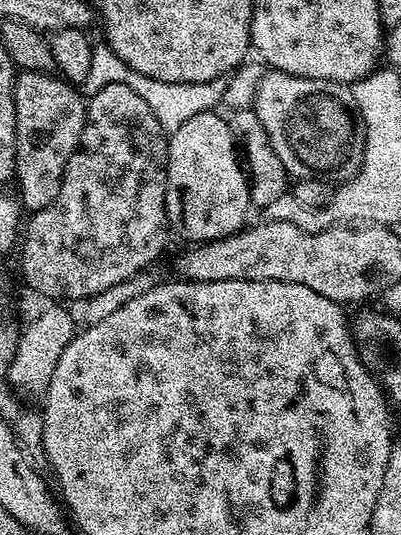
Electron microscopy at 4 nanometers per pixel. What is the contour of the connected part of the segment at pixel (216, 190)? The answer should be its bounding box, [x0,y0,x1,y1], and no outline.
[166,110,250,244]

